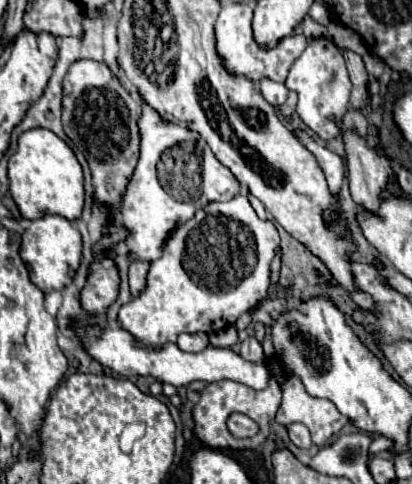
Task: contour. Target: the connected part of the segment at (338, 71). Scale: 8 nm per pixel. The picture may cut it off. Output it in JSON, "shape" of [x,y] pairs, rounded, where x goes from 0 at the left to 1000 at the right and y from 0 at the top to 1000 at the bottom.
{"shape":[[[799,79],[750,83],[740,107],[711,128],[692,178],[726,194],[716,231],[740,252],[740,260],[750,260],[774,285],[808,289],[828,273],[828,244],[847,223],[852,169],[833,112],[808,83]]]}

